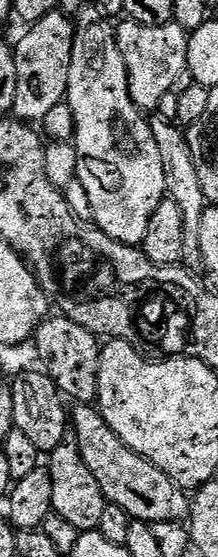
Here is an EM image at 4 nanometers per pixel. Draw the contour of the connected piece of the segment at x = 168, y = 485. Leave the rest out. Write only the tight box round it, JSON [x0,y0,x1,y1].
[70,404,191,525]

